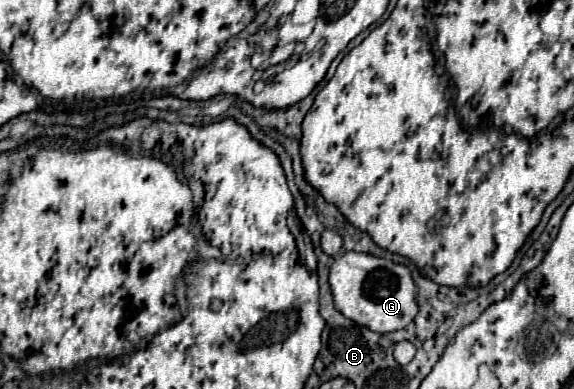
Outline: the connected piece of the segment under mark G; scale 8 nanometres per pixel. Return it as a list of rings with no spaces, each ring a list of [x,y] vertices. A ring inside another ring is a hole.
[[[342,252],[330,268],[334,306],[350,320],[374,332],[388,334],[406,328],[418,314],[416,284],[406,266],[362,252]]]

